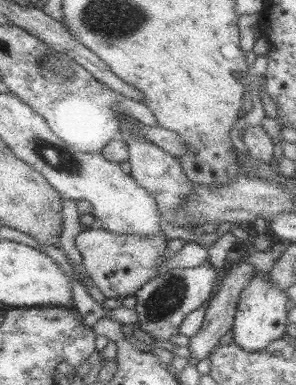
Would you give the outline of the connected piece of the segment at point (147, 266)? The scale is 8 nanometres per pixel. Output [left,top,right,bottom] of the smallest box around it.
[75,227,169,299]

